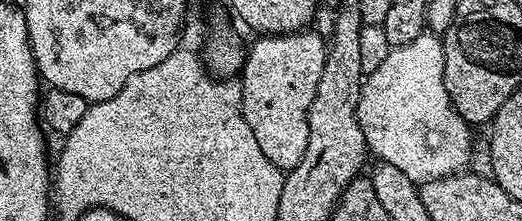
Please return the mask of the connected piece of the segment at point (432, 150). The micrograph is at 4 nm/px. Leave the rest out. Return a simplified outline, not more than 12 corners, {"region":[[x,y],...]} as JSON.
{"region":[[434,34],[362,81],[371,157],[421,186],[471,167]]}

